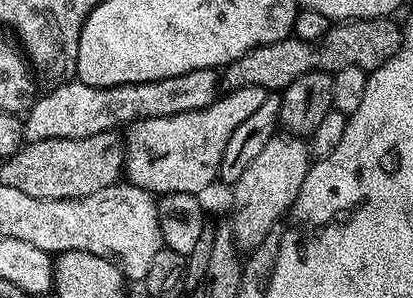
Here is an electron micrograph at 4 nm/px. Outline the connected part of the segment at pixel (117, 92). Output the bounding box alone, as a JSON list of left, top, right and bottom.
[24,68,220,142]

